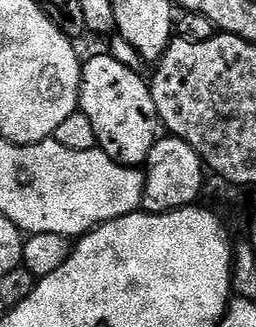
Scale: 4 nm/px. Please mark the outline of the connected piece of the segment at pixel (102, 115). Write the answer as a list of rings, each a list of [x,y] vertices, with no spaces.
[[[110,54],[84,59],[79,74],[78,111],[89,118],[97,133],[99,151],[109,154],[119,164],[146,165],[149,150],[153,150],[161,135],[157,106],[153,102],[150,83],[142,80],[138,71],[122,65]]]

